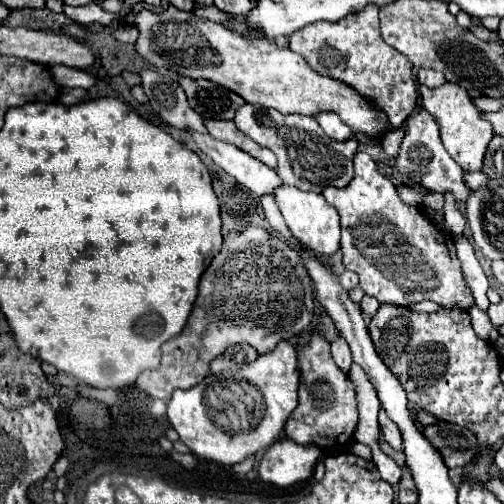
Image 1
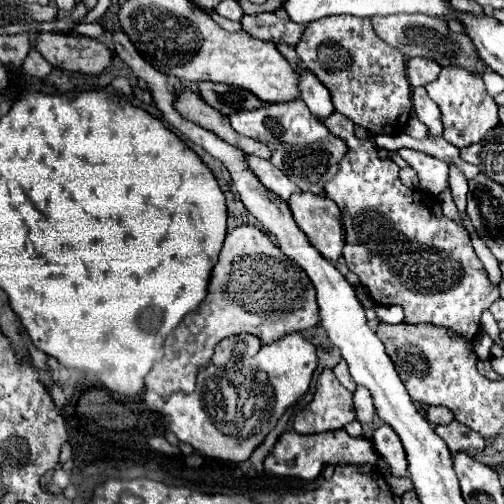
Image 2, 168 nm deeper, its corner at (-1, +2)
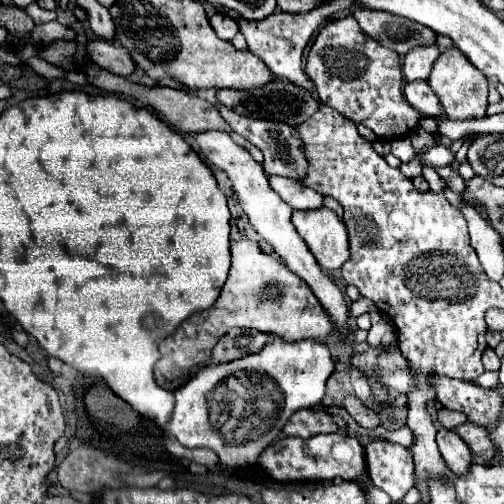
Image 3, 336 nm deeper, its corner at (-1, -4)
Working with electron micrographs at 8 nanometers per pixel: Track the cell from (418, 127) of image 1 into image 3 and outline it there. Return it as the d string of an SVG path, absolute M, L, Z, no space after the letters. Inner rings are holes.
M406 82L404 86L406 100L424 116L428 118L440 118L442 108L438 98L432 94L428 82Z

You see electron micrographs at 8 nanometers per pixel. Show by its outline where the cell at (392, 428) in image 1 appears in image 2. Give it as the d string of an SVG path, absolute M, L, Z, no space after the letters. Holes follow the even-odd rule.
M384 424L380 426L374 434L372 434L372 444L376 454L386 462L390 476L404 476L408 470L406 464L406 452L402 448L400 438L396 436L396 432Z

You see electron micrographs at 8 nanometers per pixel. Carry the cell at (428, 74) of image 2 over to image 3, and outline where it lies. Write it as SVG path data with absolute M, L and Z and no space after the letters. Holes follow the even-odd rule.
M426 46L426 48L410 50L404 58L404 64L402 64L402 72L404 72L406 80L408 82L428 80L428 74L432 72L432 66L434 66L438 56L440 56L438 46Z

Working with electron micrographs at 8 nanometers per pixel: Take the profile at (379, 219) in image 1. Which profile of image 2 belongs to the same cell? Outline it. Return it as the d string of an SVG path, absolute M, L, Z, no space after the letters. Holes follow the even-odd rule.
M332 112L322 122L332 136L338 136L348 144L348 150L338 164L340 170L332 180L328 180L328 184L324 184L324 192L342 212L346 228L344 260L350 272L360 278L360 284L368 288L368 294L376 304L400 304L404 308L406 324L434 324L454 332L450 336L460 336L472 342L480 332L482 312L500 298L500 290L488 280L464 226L442 214L442 206L436 196L406 188L398 178L398 166L390 158L378 158L372 140L356 138L354 124L344 114Z

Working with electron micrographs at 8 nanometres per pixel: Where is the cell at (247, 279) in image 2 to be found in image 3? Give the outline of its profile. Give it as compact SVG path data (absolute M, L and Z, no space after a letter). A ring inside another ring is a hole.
M242 238L232 244L230 252L232 266L216 304L186 318L174 334L160 342L162 358L154 366L154 376L164 390L174 392L190 378L200 362L208 362L212 348L230 328L252 328L288 342L304 338L324 340L332 332L332 322L310 286L292 274L278 258L266 254L258 242Z

